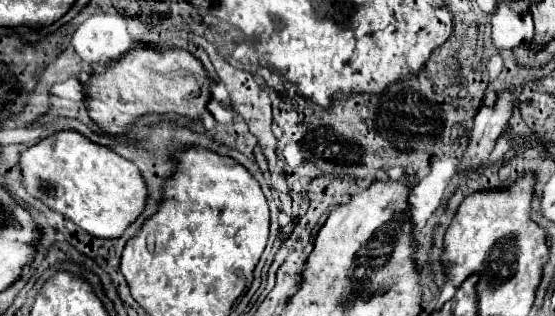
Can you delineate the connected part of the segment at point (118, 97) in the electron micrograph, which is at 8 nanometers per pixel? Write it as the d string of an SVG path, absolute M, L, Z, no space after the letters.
M134 47L116 65L106 65L106 73L94 73L86 83L86 109L90 119L112 137L126 135L142 115L176 113L198 121L210 101L210 79L204 65L184 49L158 51Z

